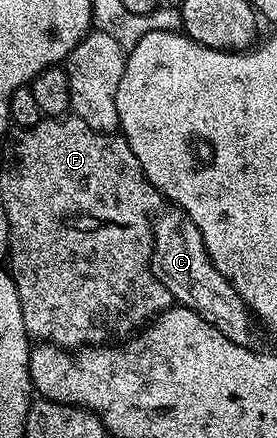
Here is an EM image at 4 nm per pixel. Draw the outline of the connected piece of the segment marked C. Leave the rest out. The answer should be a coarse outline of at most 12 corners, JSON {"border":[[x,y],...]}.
{"border":[[179,208],[152,227],[154,276],[226,340],[253,315]]}

